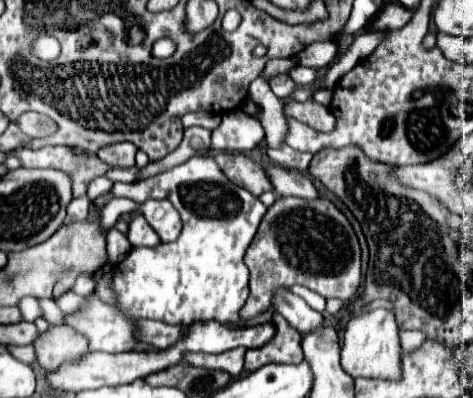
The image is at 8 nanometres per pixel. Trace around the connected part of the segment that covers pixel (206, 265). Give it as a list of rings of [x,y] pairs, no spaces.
[[[199,155],[191,157],[189,161],[163,171],[155,177],[145,179],[143,183],[113,183],[111,187],[113,197],[129,197],[135,203],[143,203],[145,199],[169,199],[183,219],[183,231],[177,241],[173,243],[159,243],[157,247],[133,247],[121,263],[113,269],[111,289],[115,293],[115,303],[101,301],[97,293],[85,297],[85,307],[77,313],[65,317],[65,325],[73,327],[75,331],[83,333],[89,341],[91,351],[109,351],[109,353],[123,353],[135,349],[139,339],[135,337],[137,321],[141,319],[155,319],[169,325],[191,325],[197,321],[239,321],[239,309],[247,301],[249,295],[249,271],[243,261],[243,255],[257,233],[257,227],[263,219],[267,207],[251,193],[241,189],[239,185],[231,183],[213,157]]]

